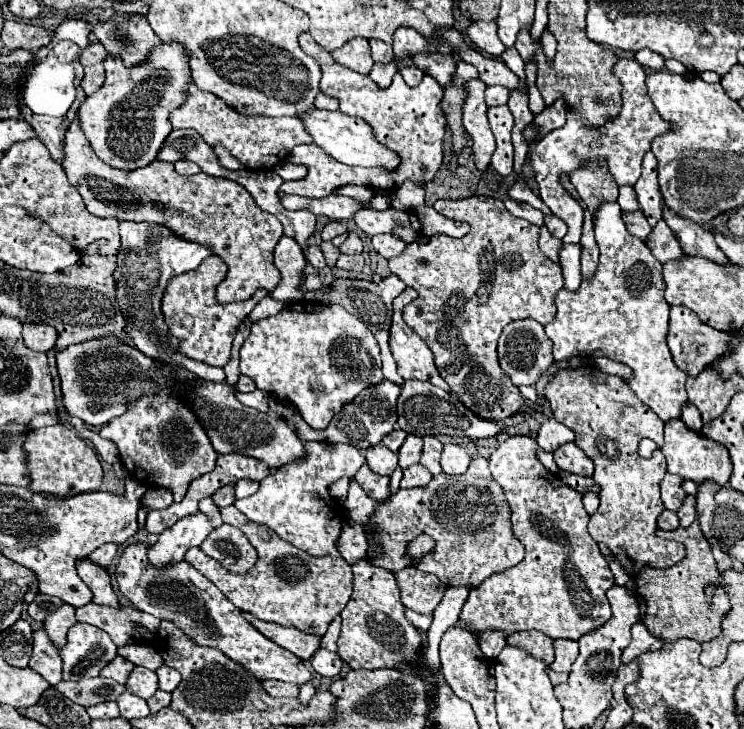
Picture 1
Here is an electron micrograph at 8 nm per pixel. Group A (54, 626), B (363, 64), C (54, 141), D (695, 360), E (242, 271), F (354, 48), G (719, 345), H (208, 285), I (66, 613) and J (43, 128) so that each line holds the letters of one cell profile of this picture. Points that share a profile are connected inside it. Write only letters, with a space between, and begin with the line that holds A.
A I
B F
C J
D G
E
H

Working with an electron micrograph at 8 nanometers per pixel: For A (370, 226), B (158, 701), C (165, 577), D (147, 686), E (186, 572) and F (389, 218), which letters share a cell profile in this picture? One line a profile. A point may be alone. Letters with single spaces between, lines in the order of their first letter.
A F
B
C E
D

